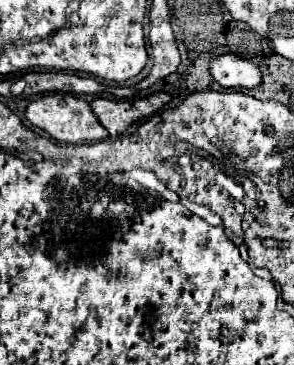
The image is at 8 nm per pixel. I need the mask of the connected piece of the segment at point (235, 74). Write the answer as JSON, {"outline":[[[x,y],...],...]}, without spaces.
{"outline":[[[220,55],[212,61],[210,73],[214,81],[218,81],[226,89],[238,89],[238,91],[252,91],[262,83],[260,69],[236,55]]]}

